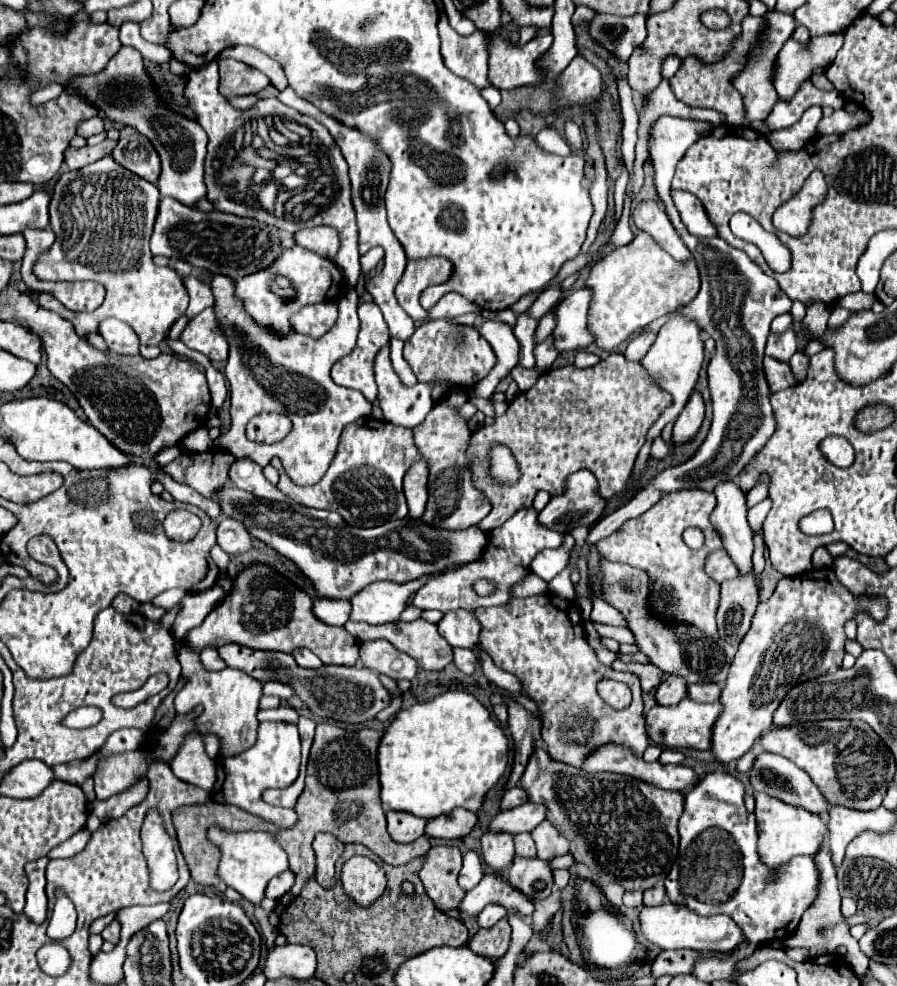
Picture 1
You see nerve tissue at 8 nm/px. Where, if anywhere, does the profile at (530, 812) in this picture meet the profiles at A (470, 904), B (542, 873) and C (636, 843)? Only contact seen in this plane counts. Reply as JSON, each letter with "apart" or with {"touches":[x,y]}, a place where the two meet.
{"A":"apart","B":"apart","C":{"touches":[542,804]}}

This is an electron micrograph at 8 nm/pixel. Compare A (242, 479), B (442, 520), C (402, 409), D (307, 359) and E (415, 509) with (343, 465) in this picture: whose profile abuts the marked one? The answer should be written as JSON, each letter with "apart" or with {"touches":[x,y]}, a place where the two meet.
{"A":{"touches":[281,492]},"B":{"touches":[416,444]},"C":{"touches":[396,424]},"D":{"touches":[328,465]},"E":{"touches":[403,488]}}

